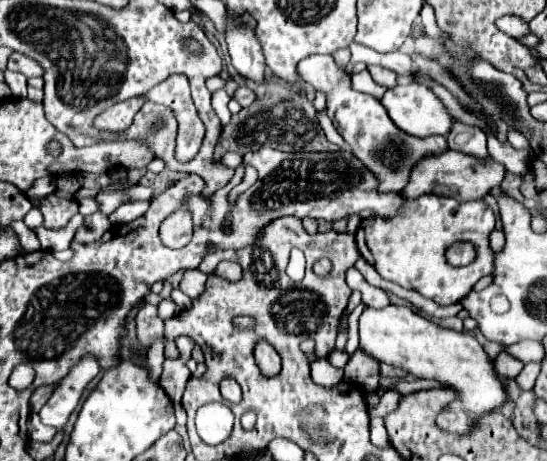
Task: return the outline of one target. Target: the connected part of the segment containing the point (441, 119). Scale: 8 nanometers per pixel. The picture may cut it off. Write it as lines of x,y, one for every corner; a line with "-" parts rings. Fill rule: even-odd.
416,81
388,89
386,95
382,97
382,105
386,107
394,125
408,135
422,139
422,137
430,137
430,135
446,135
446,131
450,131
452,117
448,115
442,101
430,89
426,89
424,85
418,85

